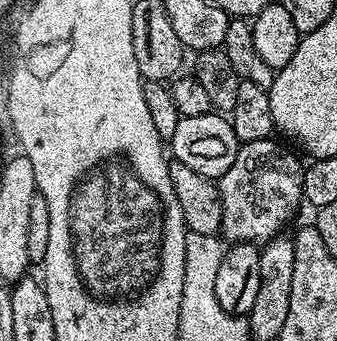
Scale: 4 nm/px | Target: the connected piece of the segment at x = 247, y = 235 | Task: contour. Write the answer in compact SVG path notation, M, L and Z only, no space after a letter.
M269 137L262 141L241 143L234 165L230 165L218 181L222 201L219 234L225 240L257 245L269 243L285 230L284 226L302 207L304 167L300 163L301 156L295 150L287 151L283 142L275 143L274 140Z

